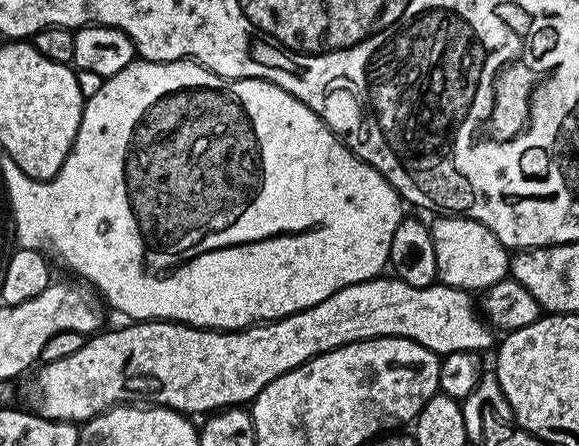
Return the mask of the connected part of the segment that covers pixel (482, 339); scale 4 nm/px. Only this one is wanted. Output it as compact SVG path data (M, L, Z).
M376 277L349 285L304 311L238 331L212 331L170 321L131 321L126 324L128 327L119 327L116 331L103 329L84 338L81 349L69 357L61 357L61 361L43 363L34 372L33 411L43 419L76 425L120 405L158 405L188 417L203 417L232 405L250 404L270 382L290 370L318 355L366 339L408 339L440 357L462 351L487 353L496 342L496 332L481 314L476 300L474 303L471 299L474 299L472 292L447 287L438 281L432 287L414 287L394 277Z

